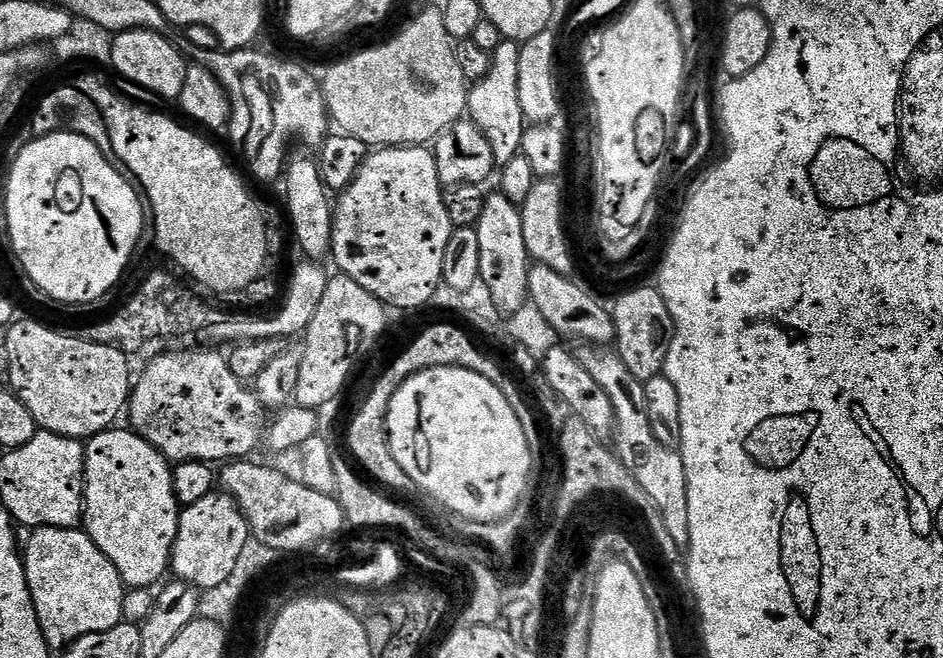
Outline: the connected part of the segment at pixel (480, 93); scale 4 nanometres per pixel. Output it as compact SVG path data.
M501 39L498 47L491 52L490 70L486 70L486 78L475 81L468 90L467 117L486 134L486 142L490 142L490 150L494 154L497 165L510 162L510 158L521 155L520 147L526 121L522 114L522 101L518 98L518 58L520 44L515 40Z

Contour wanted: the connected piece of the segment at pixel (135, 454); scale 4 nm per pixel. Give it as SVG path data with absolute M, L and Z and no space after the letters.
M113 426L87 441L82 524L94 546L114 562L114 570L129 589L151 589L169 571L182 508L176 503L169 461L137 432L120 427Z

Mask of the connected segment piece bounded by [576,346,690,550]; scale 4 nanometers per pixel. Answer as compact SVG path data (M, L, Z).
M584 346L576 352L578 362L590 370L594 382L606 390L610 397L610 406L614 406L616 426L614 451L620 461L628 467L630 474L638 478L638 486L650 494L650 502L658 506L658 514L662 514L662 523L670 538L681 548L687 549L690 542L690 502L686 498L686 466L682 462L676 448L667 448L654 438L654 429L650 427L650 418L646 418L646 394L644 381L634 378L630 366L621 358L620 353L604 346Z

